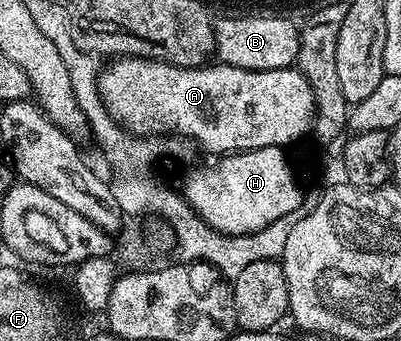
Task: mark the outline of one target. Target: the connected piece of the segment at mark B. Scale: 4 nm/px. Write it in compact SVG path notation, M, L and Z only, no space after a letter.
M219 17L214 21L214 48L216 57L223 65L240 67L241 69L289 69L298 60L298 34L297 24L293 25L286 17L259 17L226 18Z

